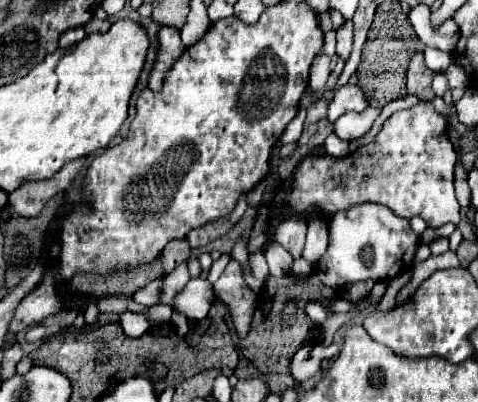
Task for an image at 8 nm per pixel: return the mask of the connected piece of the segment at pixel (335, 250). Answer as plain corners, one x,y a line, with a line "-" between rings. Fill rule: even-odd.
359,204
329,218
329,246
317,262
317,276
333,290
341,290
347,282
393,278
407,266
405,256
415,256
417,246
419,236
411,230
409,220
401,220
381,204

